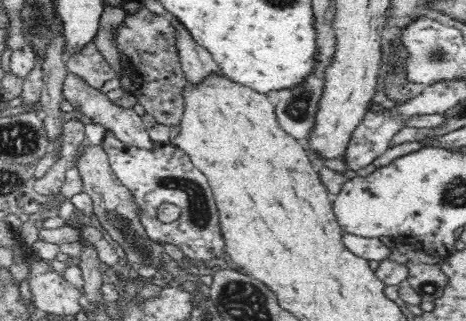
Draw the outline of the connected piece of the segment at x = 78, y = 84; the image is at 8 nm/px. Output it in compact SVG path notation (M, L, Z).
M69 73L65 77L62 94L73 105L74 109L79 109L79 111L83 112L83 115L91 118L94 124L102 125L106 130L114 133L119 141L128 143L129 145L135 145L135 147L143 147L143 149L153 149L153 140L149 136L149 130L141 122L141 116L131 108L125 109L117 106L107 98L107 94L103 94L100 89L91 87L78 75Z

